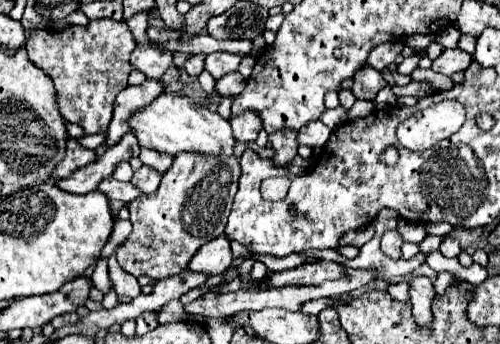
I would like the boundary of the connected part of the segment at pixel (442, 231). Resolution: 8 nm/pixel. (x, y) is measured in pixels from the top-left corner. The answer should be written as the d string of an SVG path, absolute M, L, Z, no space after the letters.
M446 222L426 223L425 229L429 235L446 236L452 231L453 226Z

